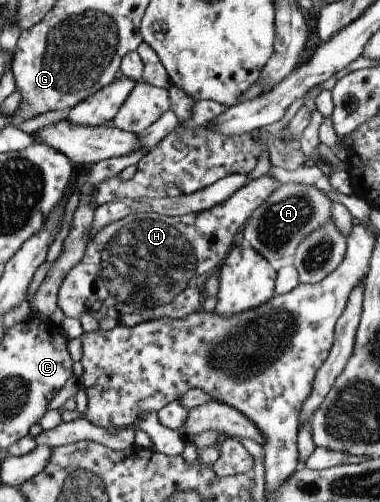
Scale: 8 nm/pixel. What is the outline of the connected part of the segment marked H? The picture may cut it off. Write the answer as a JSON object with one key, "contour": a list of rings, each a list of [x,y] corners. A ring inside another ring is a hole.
{"contour":[[[267,172],[265,176],[250,180],[246,186],[243,186],[240,190],[237,190],[231,198],[225,200],[218,206],[205,210],[202,214],[189,214],[182,216],[166,216],[159,215],[153,212],[151,213],[139,213],[129,214],[126,218],[105,226],[100,232],[97,232],[97,236],[90,240],[87,244],[85,255],[83,259],[63,278],[61,287],[58,291],[58,306],[64,313],[65,317],[79,319],[84,313],[89,313],[91,317],[97,320],[104,319],[106,317],[119,317],[124,314],[139,314],[143,322],[151,319],[159,318],[171,318],[171,319],[185,319],[189,314],[198,312],[203,304],[203,292],[199,292],[201,282],[205,279],[205,272],[210,272],[215,269],[215,266],[228,256],[228,252],[233,242],[233,236],[237,234],[237,231],[246,221],[253,215],[253,212],[263,203],[267,198],[271,197],[271,194],[278,188],[278,184],[281,184],[271,176],[271,172]]]}

